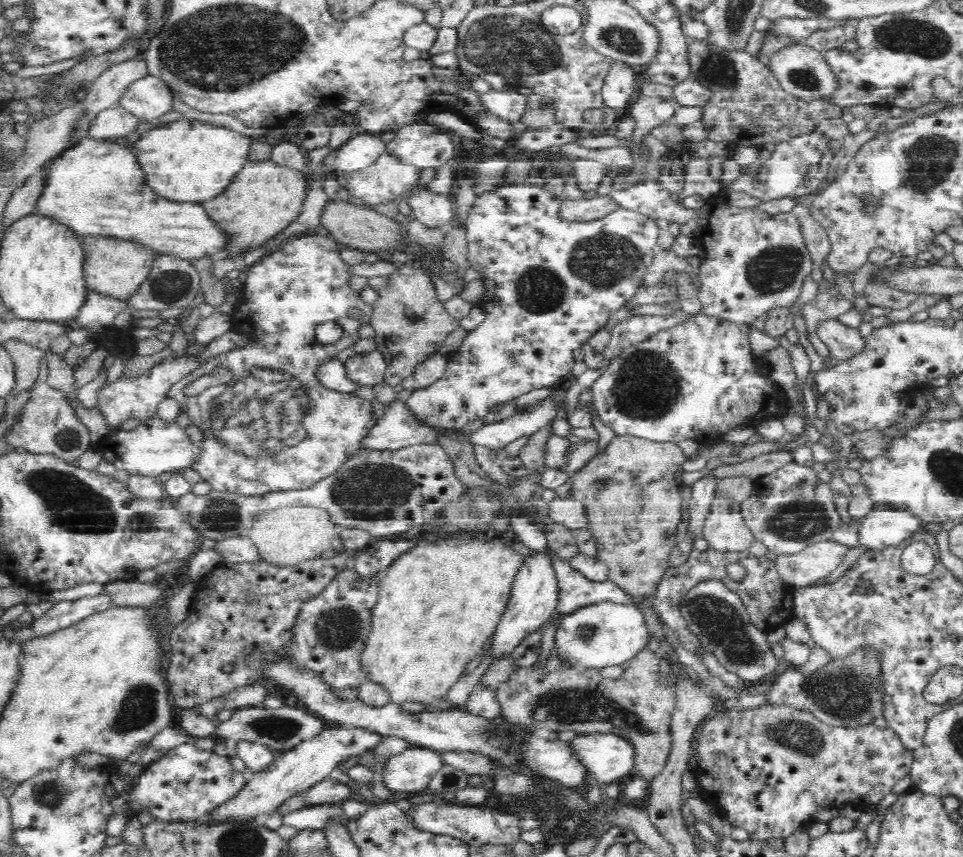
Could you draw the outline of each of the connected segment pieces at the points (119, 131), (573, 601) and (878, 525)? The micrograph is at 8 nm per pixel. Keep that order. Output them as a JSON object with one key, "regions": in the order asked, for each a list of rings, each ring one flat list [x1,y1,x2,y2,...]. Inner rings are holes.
{"regions":[[[110,107,96,113,92,122,88,124,86,139,106,143,116,143,118,138,124,137,137,129,138,120,131,118,127,112,119,108]],[[554,556,554,567,559,586,559,604,554,617,570,613,577,608,596,603,632,604,631,598,616,588,609,580,592,582]],[[876,507,862,519,861,546,880,550,898,545,925,530,926,524,910,510]]]}

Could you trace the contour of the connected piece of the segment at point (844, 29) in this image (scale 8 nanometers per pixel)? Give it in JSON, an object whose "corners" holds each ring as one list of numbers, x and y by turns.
{"corners":[[852,20,832,28,820,28,814,34,810,34,805,43,822,54,840,50,844,42,855,40,858,37,858,24,858,21]]}

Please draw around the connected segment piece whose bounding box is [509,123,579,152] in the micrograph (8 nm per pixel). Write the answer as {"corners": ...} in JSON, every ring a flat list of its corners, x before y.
{"corners":[[555,123,549,128,543,130,526,130,520,134,517,140,510,140,509,145,513,146,516,150,530,150,530,152,538,152,540,150,547,150,549,147,559,146,572,143,576,145,576,140,579,138,574,132,562,129,560,124]]}

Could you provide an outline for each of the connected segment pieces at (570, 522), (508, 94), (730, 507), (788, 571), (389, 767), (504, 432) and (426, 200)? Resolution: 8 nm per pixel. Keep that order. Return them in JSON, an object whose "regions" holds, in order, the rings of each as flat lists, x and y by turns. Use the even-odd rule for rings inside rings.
{"regions":[[[554,496,546,503,546,511,548,511,549,522,556,524,556,527,562,527,569,532,587,527,586,511,569,498]],[[490,89,482,94,477,93,477,99,486,112,513,124,519,121,520,115,524,112,525,93,515,89,504,92]],[[726,499,714,500,708,517,703,522,700,538,706,540,710,551,730,555,749,551,754,536,746,527,741,506]],[[827,541,812,544,794,555,778,556,774,562,787,584,807,587,823,582,846,558,846,546]],[[411,746,388,760,380,779,392,791,421,793,447,763,434,749]],[[556,393,500,424,482,426,469,437,469,442,488,447,495,452,503,450,516,438,530,437,542,430,556,416,557,407,562,406,561,400,562,393]],[[420,187,410,194,408,200,418,222,430,230,446,230,454,218,454,204,450,197,432,193,426,187]]]}

